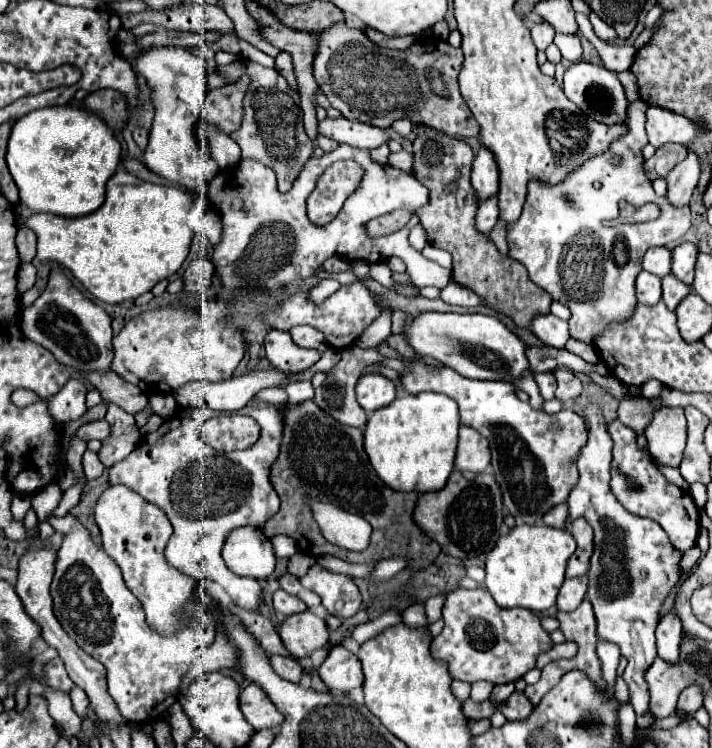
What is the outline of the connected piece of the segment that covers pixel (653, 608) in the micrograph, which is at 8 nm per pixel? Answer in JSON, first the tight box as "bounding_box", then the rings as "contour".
{"bounding_box":[569,404,681,716],"contour":[[[595,404],[585,406],[589,420],[589,440],[579,450],[577,470],[579,482],[569,494],[569,520],[585,516],[595,532],[595,552],[591,556],[591,568],[587,572],[589,590],[587,598],[593,604],[597,618],[597,636],[615,642],[621,654],[629,660],[623,678],[631,692],[631,706],[637,716],[649,712],[649,688],[645,682],[645,670],[657,658],[655,628],[659,622],[659,610],[669,590],[679,582],[681,570],[677,552],[663,528],[649,520],[629,514],[615,498],[609,486],[609,466],[613,440],[607,432],[607,424],[601,416],[601,408]]]}

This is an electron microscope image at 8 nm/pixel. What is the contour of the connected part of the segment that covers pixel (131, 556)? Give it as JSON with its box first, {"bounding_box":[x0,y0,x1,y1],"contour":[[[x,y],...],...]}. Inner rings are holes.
{"bounding_box":[95,486,197,634],"contour":[[[109,486],[95,504],[95,520],[101,530],[103,550],[117,562],[127,588],[141,600],[147,622],[159,634],[173,634],[175,630],[179,630],[179,614],[183,606],[191,600],[197,600],[197,580],[185,578],[185,574],[171,568],[163,556],[163,548],[173,534],[167,516],[131,488]]]}

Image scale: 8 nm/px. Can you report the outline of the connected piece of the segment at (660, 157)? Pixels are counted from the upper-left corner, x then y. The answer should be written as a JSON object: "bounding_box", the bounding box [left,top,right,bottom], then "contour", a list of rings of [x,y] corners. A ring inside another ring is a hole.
{"bounding_box":[645,144,687,180],"contour":[[[665,144],[659,150],[655,150],[655,154],[645,160],[645,172],[649,176],[649,180],[655,178],[665,178],[675,164],[679,164],[681,160],[685,160],[687,150],[681,144]]]}

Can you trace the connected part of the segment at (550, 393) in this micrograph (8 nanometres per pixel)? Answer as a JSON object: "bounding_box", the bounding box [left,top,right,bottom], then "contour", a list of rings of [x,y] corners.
{"bounding_box":[534,372,557,401],"contour":[[[547,372],[534,374],[534,380],[539,387],[540,393],[544,400],[548,401],[555,398],[557,383],[553,373]]]}

